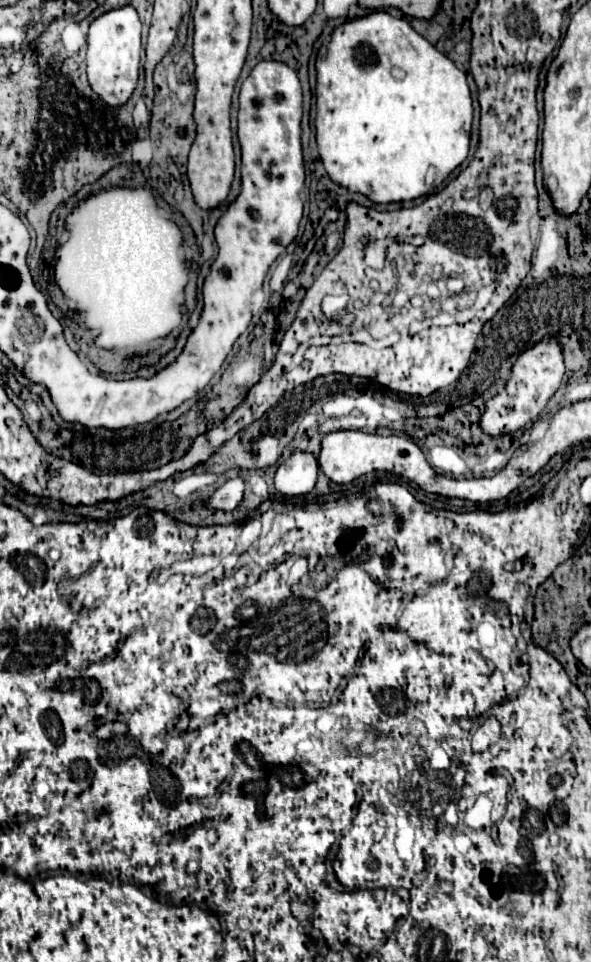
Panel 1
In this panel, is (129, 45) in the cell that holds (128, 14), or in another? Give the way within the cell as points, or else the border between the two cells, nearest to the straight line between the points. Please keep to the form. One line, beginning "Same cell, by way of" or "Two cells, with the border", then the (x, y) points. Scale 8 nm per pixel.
Same cell, by way of (129, 30)

